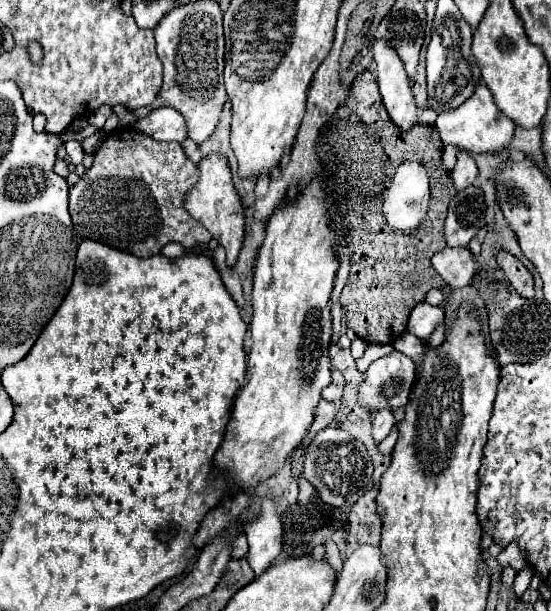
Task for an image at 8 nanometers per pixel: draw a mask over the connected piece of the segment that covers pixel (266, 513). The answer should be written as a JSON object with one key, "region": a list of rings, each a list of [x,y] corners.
{"region":[[[272,499],[262,501],[260,515],[244,525],[244,533],[246,537],[252,537],[248,539],[248,559],[256,577],[260,577],[282,553],[282,525]]]}

